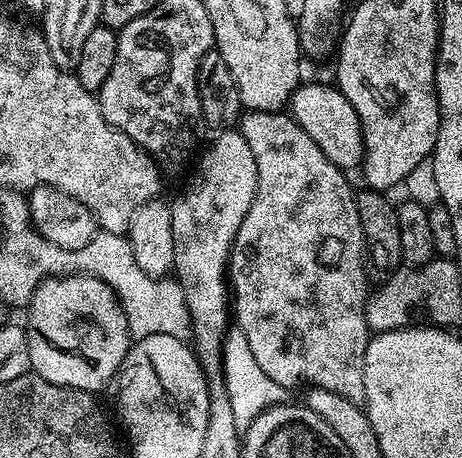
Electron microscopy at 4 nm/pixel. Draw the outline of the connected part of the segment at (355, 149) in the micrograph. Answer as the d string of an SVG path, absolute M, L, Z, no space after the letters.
M301 82L290 100L290 114L297 125L304 130L306 137L326 153L334 166L341 169L359 168L364 161L364 134L354 113L354 105L346 101L340 88L335 85L327 87L324 83Z

